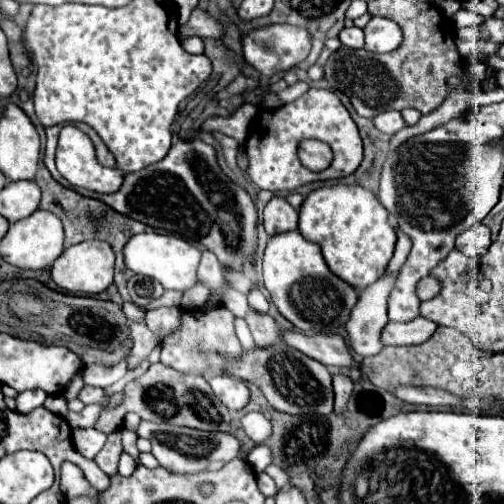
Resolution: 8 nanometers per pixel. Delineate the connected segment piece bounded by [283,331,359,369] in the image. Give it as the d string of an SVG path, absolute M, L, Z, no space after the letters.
M283 331L283 341L301 353L309 355L311 359L323 363L325 367L359 367L359 363L353 361L353 355L349 351L349 345L339 333L291 333Z

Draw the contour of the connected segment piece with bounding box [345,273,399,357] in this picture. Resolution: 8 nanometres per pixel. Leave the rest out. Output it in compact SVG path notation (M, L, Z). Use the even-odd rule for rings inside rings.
M385 273L379 281L359 293L351 317L345 327L351 337L351 349L361 357L379 355L383 345L379 341L381 329L387 325L387 301L395 287L399 273Z

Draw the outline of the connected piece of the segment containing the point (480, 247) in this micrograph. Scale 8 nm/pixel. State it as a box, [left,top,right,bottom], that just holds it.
[455,223,491,259]

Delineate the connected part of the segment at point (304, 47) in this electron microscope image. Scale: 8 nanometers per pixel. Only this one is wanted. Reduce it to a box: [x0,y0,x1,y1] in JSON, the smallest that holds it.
[241,23,311,79]

